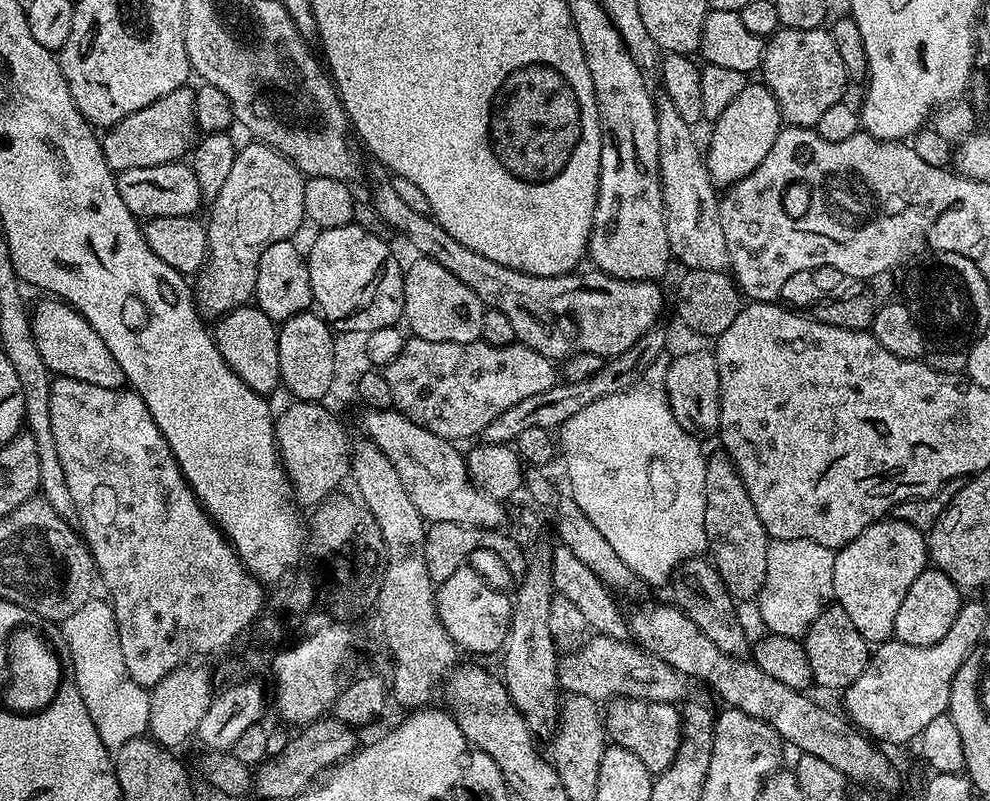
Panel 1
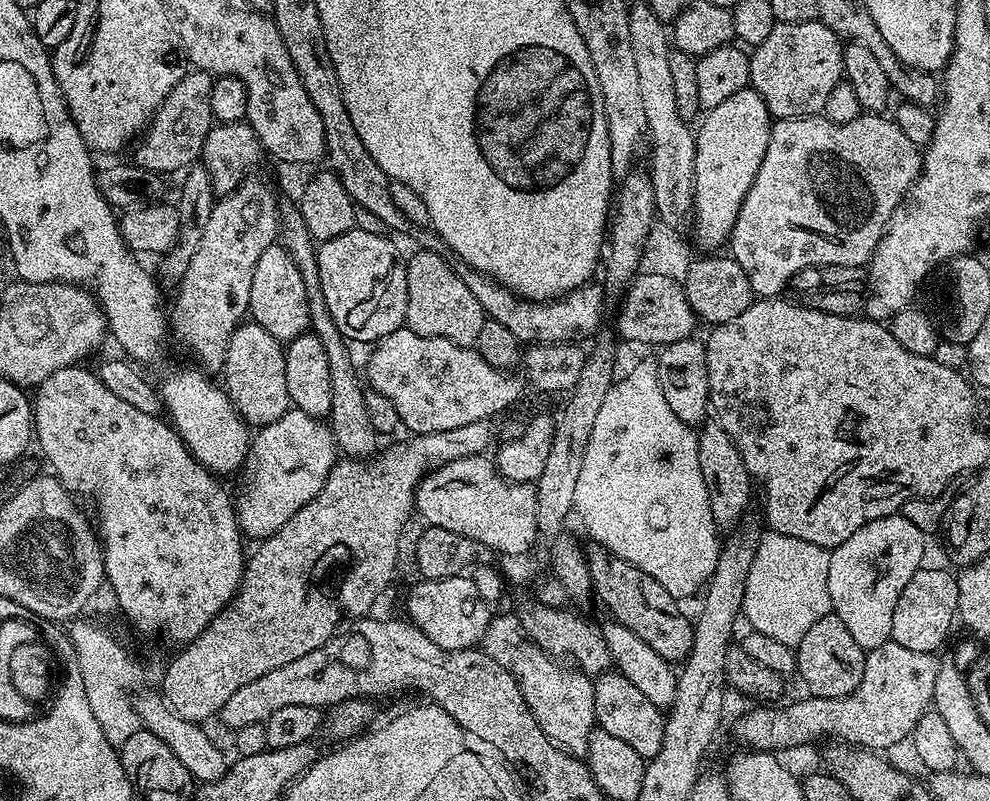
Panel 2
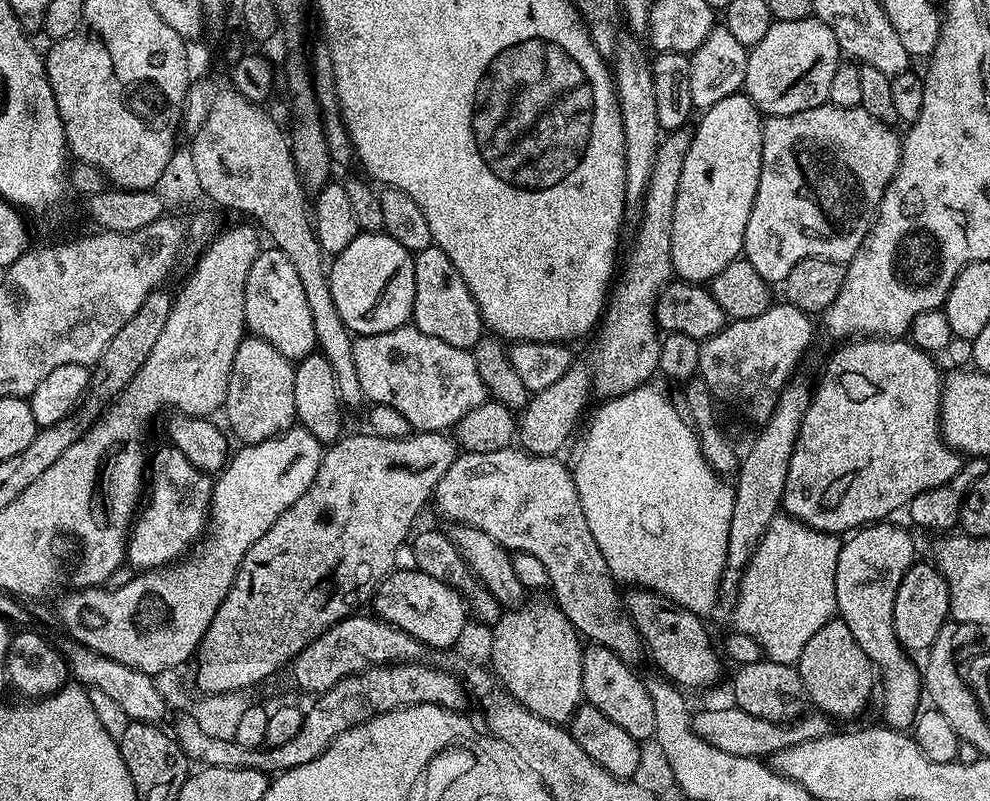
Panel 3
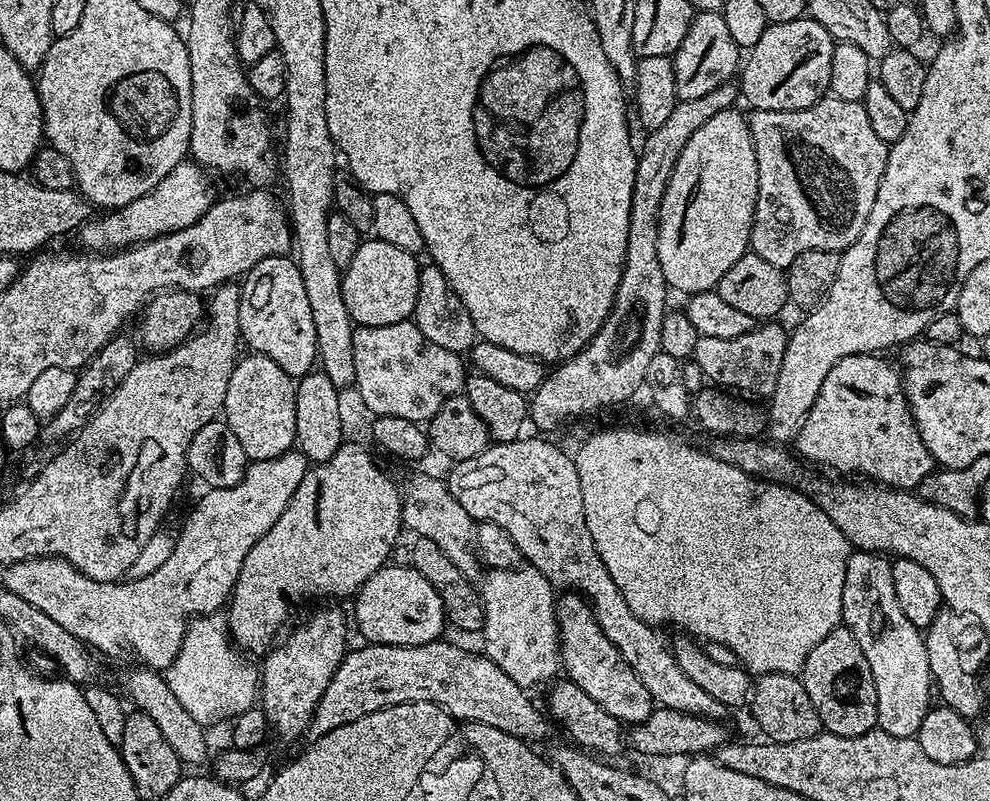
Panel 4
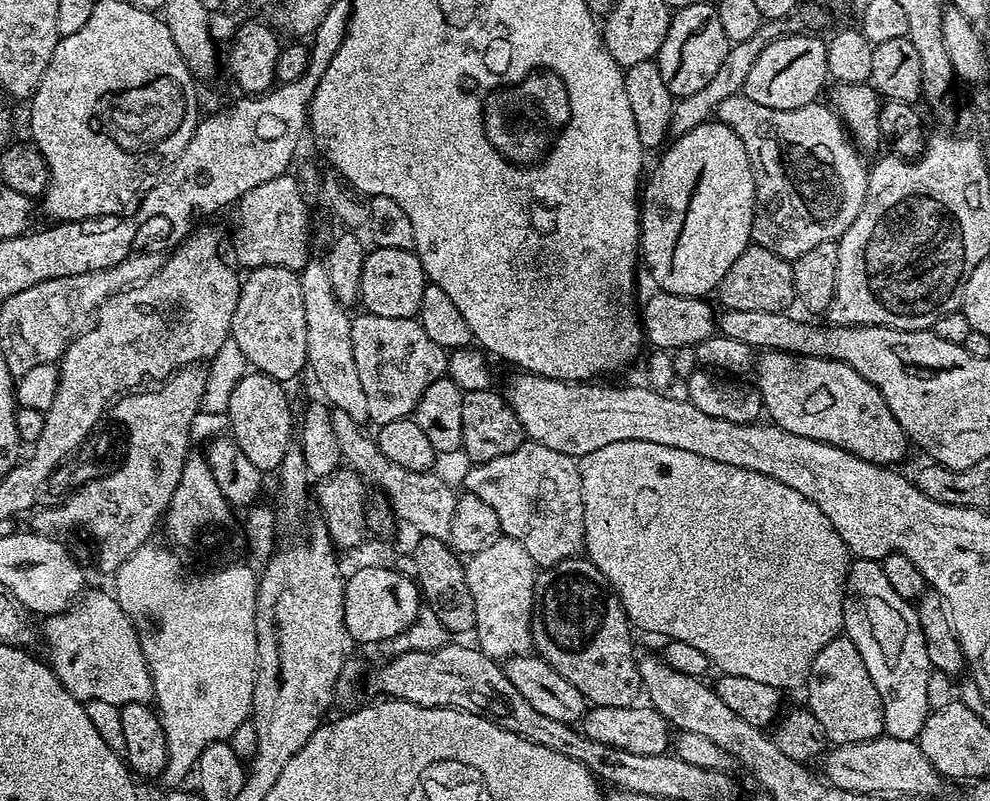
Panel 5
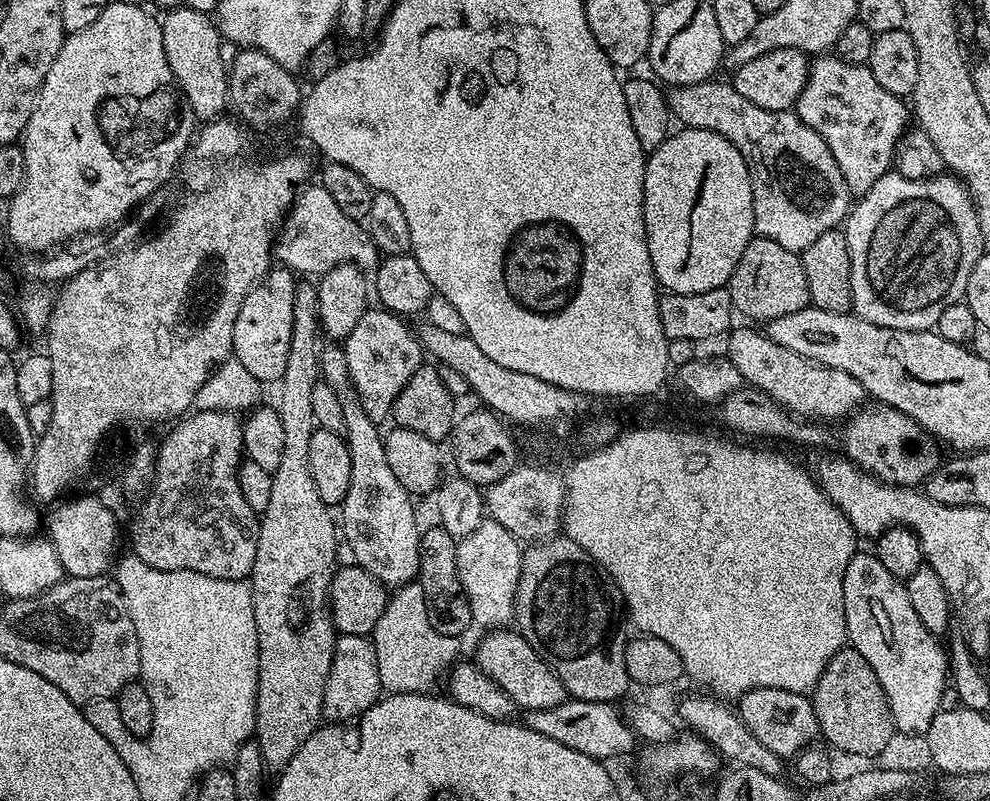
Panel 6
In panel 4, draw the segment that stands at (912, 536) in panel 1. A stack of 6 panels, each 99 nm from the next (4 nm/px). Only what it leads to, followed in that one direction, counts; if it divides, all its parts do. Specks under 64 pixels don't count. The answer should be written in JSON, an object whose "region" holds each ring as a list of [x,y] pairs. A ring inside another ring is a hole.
{"region":[[[853,551],[848,557],[846,580],[842,586],[842,621],[843,627],[858,638],[858,646],[862,646],[862,654],[866,654],[866,662],[870,662],[870,674],[874,674],[874,686],[878,690],[879,731],[894,734],[898,738],[915,737],[922,726],[922,718],[926,718],[930,701],[934,696],[934,685],[930,674],[930,662],[926,659],[926,646],[921,629],[915,628],[910,620],[902,614],[898,606],[898,598],[894,598],[894,578],[892,565],[887,555],[878,552]]]}

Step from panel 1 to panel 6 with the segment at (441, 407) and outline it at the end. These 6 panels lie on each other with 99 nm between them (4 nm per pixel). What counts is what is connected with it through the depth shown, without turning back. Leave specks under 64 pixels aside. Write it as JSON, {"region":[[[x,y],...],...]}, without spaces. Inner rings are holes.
{"region":[[[372,306],[362,314],[358,326],[354,326],[354,330],[350,330],[348,337],[342,341],[352,388],[366,414],[377,422],[389,419],[398,394],[402,394],[406,382],[410,382],[410,378],[426,360],[419,335],[413,329],[411,332],[403,323],[407,324],[397,313]]]}

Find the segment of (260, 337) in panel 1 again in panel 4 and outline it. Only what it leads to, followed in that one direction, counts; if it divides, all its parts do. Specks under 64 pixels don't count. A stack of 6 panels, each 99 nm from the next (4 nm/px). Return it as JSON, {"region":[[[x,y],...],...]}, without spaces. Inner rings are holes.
{"region":[[[248,354],[248,357],[237,359],[234,370],[230,374],[230,386],[226,386],[226,402],[222,419],[234,430],[242,450],[246,450],[249,461],[278,458],[282,454],[293,451],[296,443],[296,385],[297,381],[278,362],[270,362],[270,358]]]}

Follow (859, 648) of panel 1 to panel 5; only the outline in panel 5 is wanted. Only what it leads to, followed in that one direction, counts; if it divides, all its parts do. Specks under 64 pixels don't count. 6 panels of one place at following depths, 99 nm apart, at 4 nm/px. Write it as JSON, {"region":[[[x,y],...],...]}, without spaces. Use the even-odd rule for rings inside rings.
{"region":[[[846,634],[834,637],[814,658],[808,671],[806,708],[821,723],[824,737],[833,745],[857,744],[867,740],[877,740],[884,735],[884,711],[882,698],[858,654],[858,646]]]}

